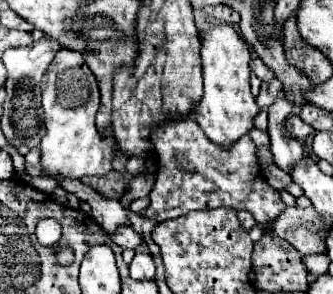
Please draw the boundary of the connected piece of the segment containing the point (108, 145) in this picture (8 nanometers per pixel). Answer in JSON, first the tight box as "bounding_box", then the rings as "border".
{"bounding_box":[41,49,115,179],"border":[[[71,49],[57,51],[41,81],[41,91],[47,127],[47,135],[41,141],[43,171],[51,177],[69,175],[71,179],[81,179],[83,175],[105,175],[105,171],[111,171],[115,139],[111,129],[101,135],[95,127],[99,87],[91,69],[83,61],[83,53]]]}

